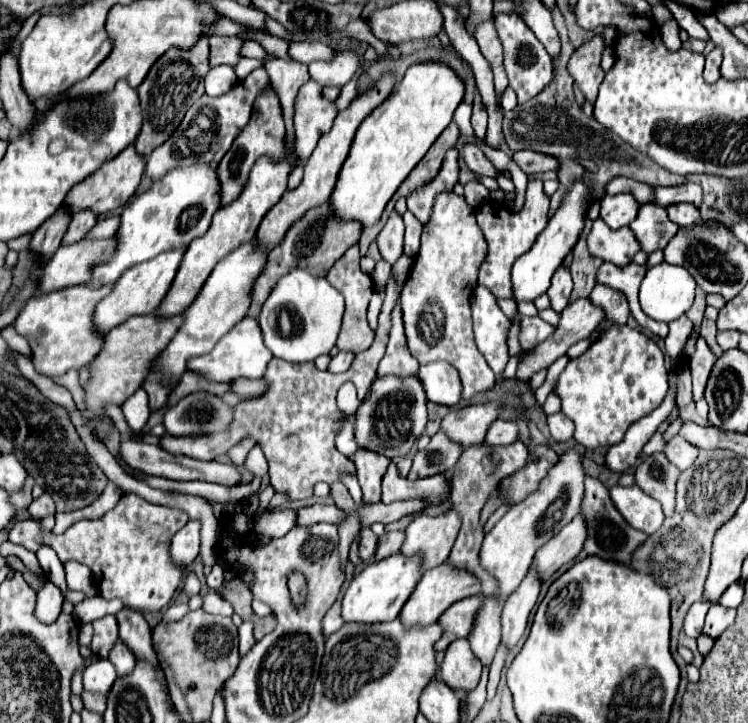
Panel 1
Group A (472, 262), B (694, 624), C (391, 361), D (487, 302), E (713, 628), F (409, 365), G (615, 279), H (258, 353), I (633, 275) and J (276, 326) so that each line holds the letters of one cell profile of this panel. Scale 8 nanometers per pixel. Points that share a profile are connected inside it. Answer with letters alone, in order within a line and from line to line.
A
B
C F
D
E
G I
H
J

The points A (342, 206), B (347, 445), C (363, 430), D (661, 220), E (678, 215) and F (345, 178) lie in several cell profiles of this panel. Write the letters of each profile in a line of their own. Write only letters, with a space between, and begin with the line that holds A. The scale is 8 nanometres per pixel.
A F
B
C
D
E

